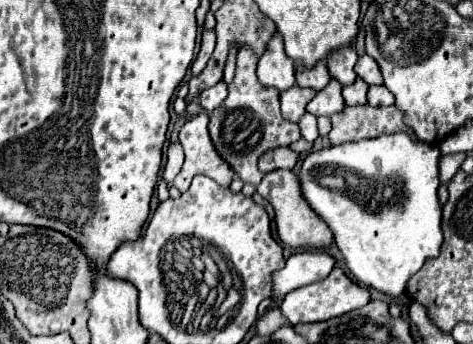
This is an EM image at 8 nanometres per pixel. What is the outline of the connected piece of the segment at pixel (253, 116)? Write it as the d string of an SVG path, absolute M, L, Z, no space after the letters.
M240 48L236 62L236 76L228 86L228 98L210 114L210 138L216 152L230 164L230 168L248 184L260 184L262 172L258 170L258 158L272 148L290 146L300 140L300 130L294 122L288 122L280 114L280 100L276 88L266 88L256 76L258 56L250 48Z

